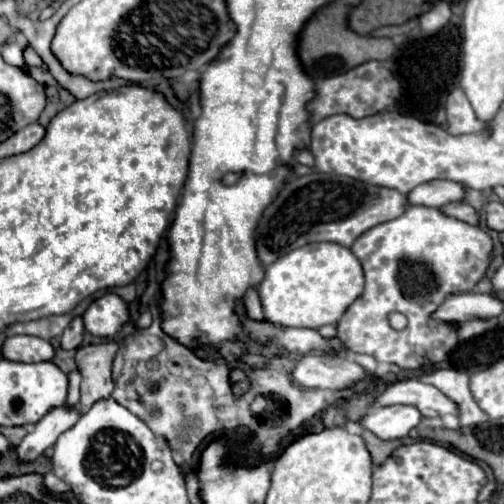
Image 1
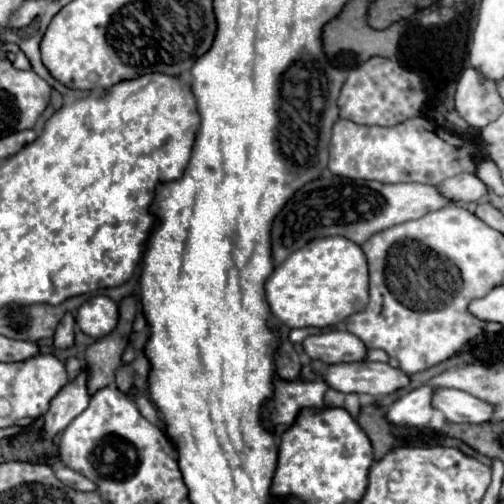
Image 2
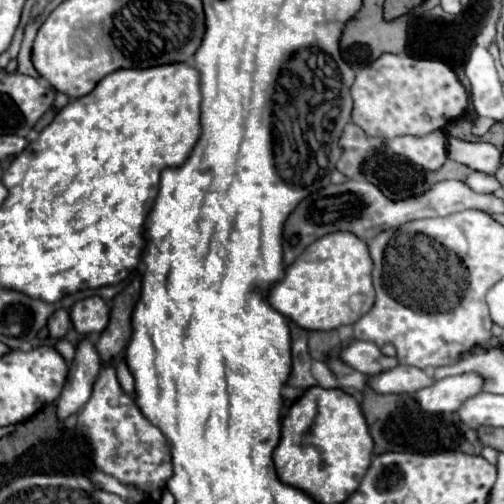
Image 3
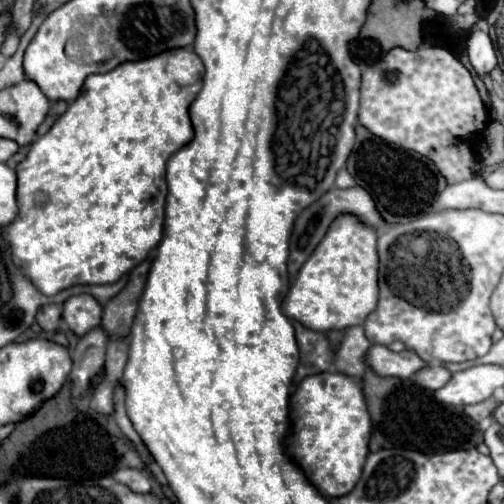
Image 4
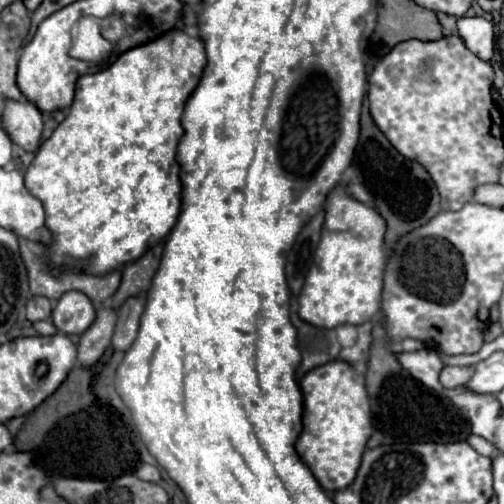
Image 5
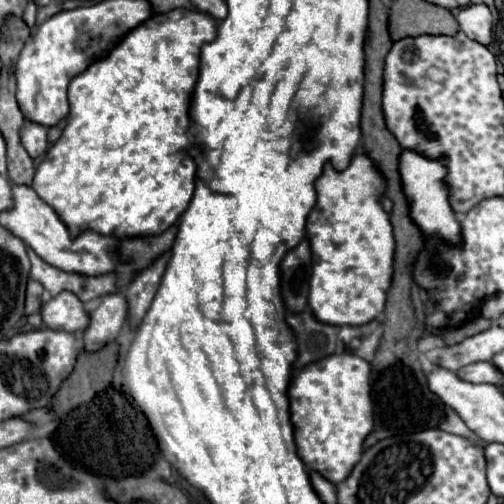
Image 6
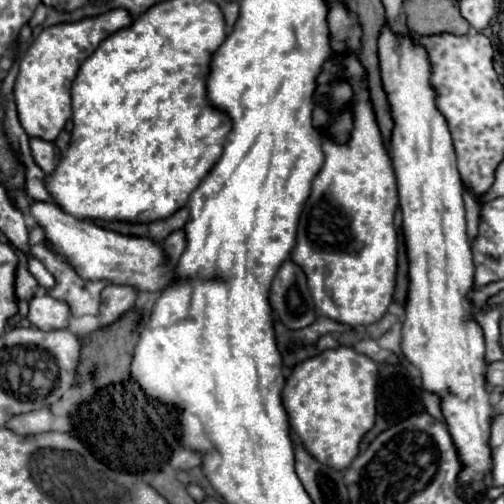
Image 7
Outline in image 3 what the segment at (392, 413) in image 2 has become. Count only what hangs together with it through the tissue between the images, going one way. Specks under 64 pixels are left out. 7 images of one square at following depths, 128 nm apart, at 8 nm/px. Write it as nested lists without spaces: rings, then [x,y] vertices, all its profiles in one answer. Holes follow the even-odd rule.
[[[478,374],[450,376],[414,392],[412,398],[418,402],[422,412],[446,414],[454,412],[466,398],[482,392],[482,382],[484,380]]]

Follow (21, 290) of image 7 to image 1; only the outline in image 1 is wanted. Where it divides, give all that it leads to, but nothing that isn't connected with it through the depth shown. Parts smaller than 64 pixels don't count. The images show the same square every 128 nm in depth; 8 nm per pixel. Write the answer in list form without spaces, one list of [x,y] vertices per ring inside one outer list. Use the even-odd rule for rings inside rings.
[[[74,318],[70,326],[64,330],[60,344],[64,350],[76,350],[82,344],[82,338],[84,338],[84,322],[82,318]]]

